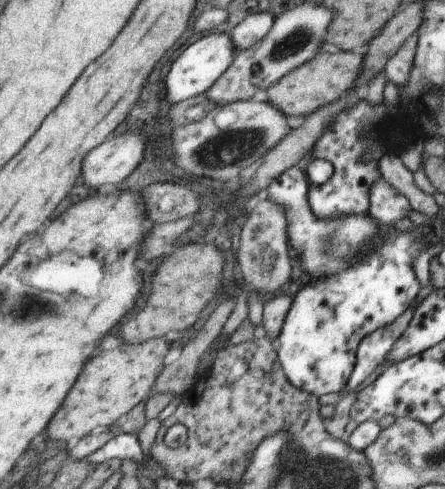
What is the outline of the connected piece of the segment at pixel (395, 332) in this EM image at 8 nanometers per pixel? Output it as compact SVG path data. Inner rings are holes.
M406 309L393 323L371 332L361 341L361 346L357 348L357 363L345 390L357 387L381 363L396 337L399 337L407 327L413 311Z

